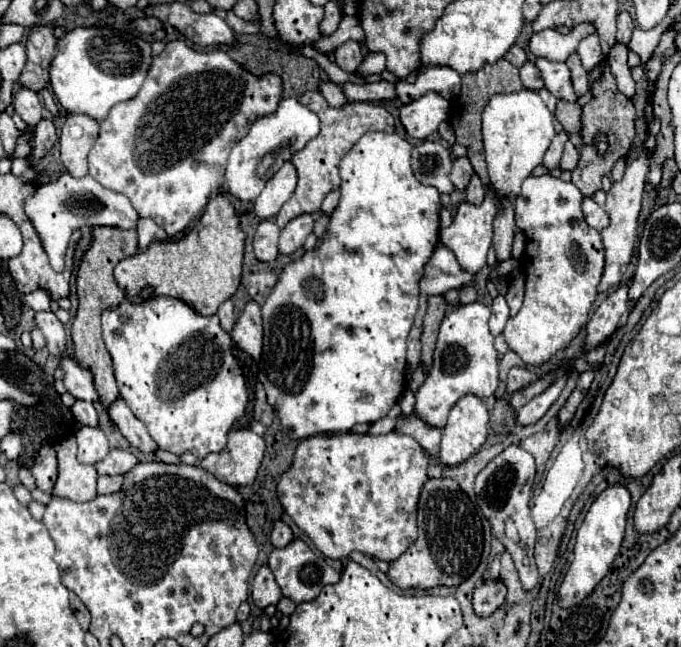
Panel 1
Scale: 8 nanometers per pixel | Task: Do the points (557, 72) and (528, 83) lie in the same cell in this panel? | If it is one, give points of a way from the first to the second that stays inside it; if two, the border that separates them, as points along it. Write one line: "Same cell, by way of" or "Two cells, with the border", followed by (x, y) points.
Two cells, with the border (533, 60), (535, 62), (535, 65), (540, 69), (544, 81), (544, 88)

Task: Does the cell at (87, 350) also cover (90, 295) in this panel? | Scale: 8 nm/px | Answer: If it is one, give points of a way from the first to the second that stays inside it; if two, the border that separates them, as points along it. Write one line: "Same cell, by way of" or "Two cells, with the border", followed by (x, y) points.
Same cell, by way of (92, 324)

